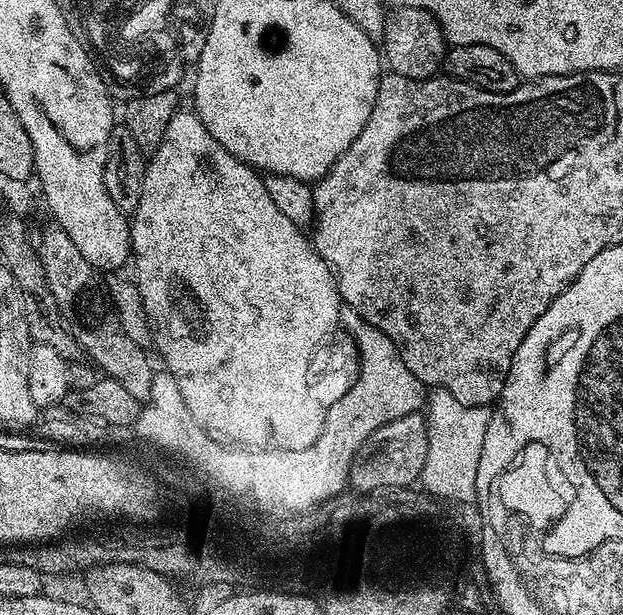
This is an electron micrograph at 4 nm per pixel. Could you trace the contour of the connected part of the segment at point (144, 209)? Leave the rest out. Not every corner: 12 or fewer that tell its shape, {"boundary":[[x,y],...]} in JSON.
{"boundary":[[179,110],[131,269],[191,416],[303,450],[357,381],[262,173]]}

